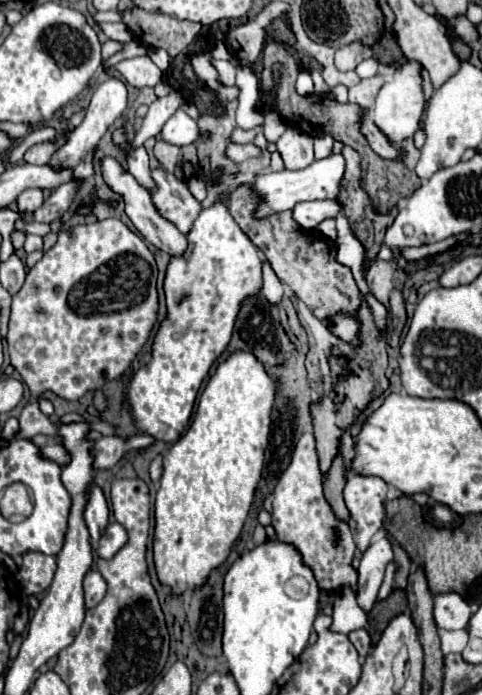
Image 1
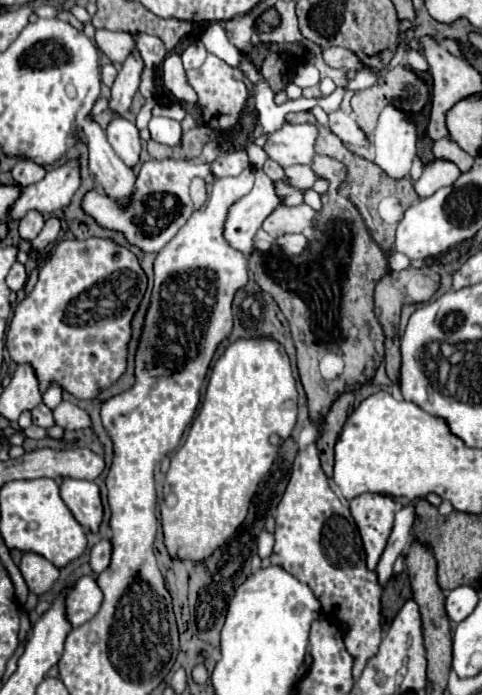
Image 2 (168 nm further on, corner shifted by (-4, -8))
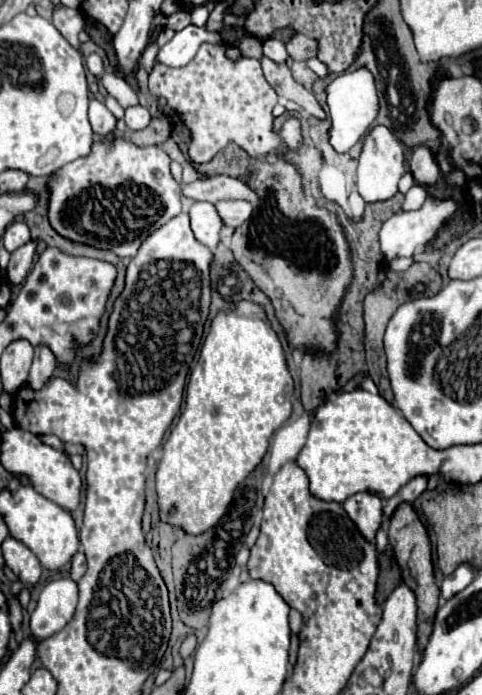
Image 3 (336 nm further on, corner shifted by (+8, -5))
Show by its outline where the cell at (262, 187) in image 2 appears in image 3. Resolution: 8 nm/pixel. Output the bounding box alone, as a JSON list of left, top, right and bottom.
[188,202,222,250]

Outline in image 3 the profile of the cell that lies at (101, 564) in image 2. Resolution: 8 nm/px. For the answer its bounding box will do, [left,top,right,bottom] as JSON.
[70,552,86,582]

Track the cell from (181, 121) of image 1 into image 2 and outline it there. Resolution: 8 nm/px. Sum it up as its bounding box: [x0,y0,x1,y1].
[148,117,182,147]

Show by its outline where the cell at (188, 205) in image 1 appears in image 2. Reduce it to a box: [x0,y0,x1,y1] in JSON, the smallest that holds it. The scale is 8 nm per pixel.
[82,159,208,253]

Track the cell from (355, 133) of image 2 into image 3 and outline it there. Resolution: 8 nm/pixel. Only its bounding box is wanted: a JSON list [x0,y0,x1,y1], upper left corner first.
[262,56,324,118]

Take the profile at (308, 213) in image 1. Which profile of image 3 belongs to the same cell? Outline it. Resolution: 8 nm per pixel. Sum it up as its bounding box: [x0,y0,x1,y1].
[214,200,252,226]

